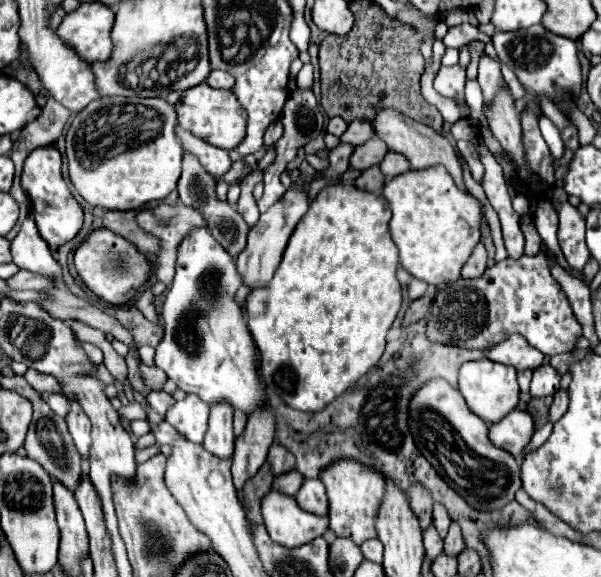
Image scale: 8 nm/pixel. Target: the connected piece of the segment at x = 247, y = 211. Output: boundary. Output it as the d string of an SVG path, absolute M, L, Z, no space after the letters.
M252 170L252 172L244 178L244 182L240 184L242 194L240 194L240 200L238 200L236 210L244 216L244 220L248 222L248 226L254 224L254 222L258 222L258 216L260 216L260 212L258 212L258 208L256 208L256 200L254 200L254 196L252 196L252 188L254 188L254 184L258 184L258 182L262 182L262 170Z

